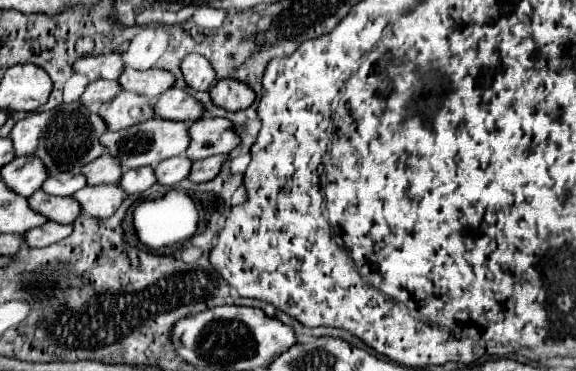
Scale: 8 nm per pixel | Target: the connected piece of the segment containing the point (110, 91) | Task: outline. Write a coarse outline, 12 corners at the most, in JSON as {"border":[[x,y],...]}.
{"border":[[113,80],[87,84],[81,94],[83,106],[105,104],[121,92]]}

